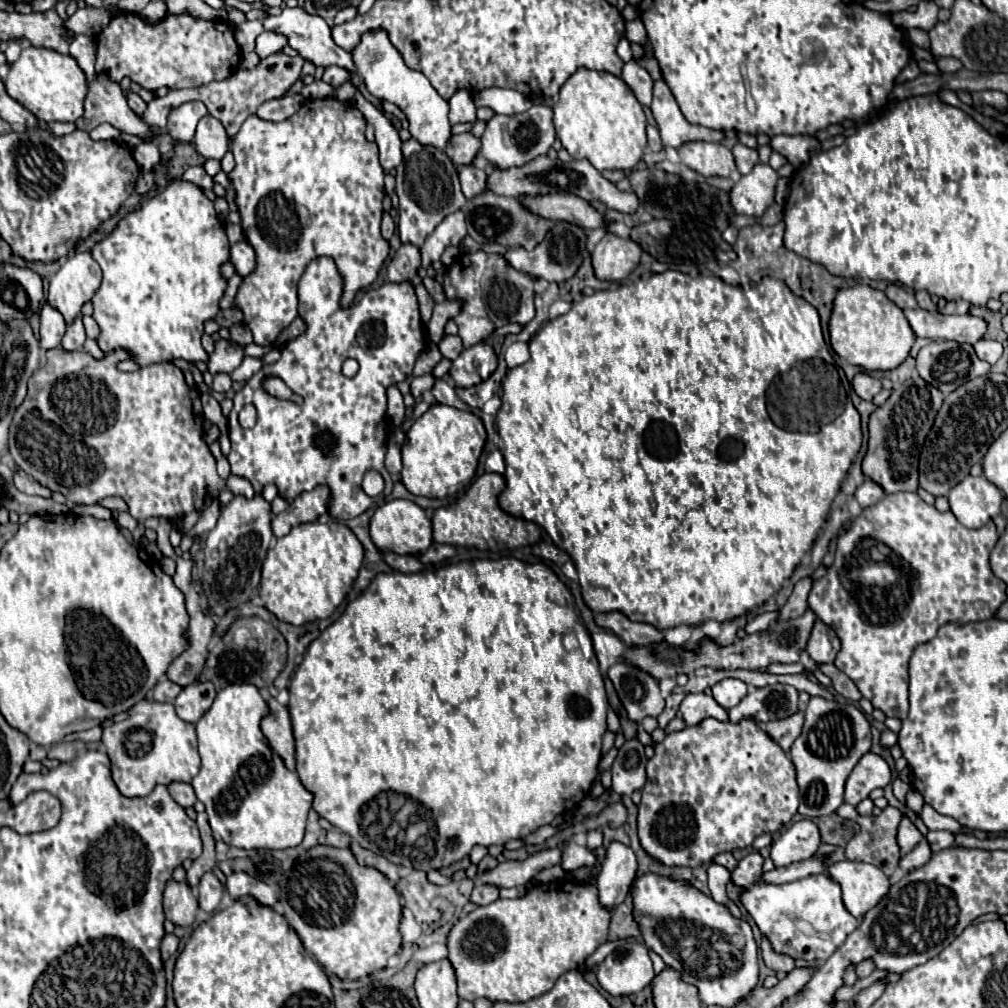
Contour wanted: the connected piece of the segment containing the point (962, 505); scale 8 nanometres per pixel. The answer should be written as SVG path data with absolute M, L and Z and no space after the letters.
M983 475L965 477L947 495L951 513L969 529L983 527L989 519L999 515L1003 493Z

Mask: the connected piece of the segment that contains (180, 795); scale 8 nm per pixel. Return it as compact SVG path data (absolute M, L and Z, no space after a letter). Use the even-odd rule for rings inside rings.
M169 783L167 789L169 789L171 797L173 797L181 807L191 807L191 805L197 801L195 791L193 791L193 787L191 787L189 783Z

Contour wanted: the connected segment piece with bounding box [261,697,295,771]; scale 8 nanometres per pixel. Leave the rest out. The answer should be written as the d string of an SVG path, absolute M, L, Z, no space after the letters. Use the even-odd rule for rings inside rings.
M269 697L267 705L269 705L269 715L261 719L261 731L267 737L269 745L285 761L285 765L291 771L295 771L295 741L293 741L289 711L275 697Z

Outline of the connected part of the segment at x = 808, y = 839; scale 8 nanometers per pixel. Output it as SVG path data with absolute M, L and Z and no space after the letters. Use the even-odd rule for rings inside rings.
M803 819L793 823L781 837L771 845L771 859L775 867L785 867L795 861L805 861L813 857L821 839L819 829L813 821Z

